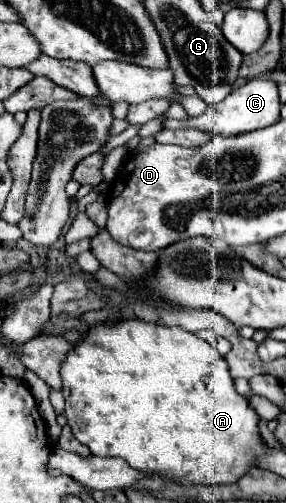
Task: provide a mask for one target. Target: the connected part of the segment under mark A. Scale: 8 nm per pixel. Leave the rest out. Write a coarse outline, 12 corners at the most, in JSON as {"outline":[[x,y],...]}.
{"outline":[[138,317],[62,367],[94,455],[224,485],[264,453],[204,339]]}

